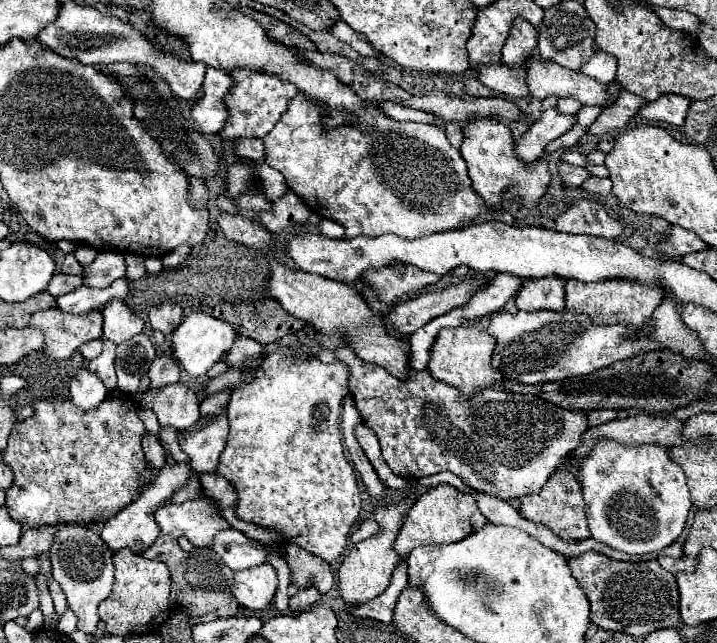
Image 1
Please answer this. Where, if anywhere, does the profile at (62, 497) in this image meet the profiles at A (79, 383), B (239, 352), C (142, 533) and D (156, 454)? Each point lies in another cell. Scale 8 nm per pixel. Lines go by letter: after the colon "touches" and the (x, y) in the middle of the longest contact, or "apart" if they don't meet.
A: touches (85, 410)
B: apart
C: touches (126, 505)
D: touches (142, 448)

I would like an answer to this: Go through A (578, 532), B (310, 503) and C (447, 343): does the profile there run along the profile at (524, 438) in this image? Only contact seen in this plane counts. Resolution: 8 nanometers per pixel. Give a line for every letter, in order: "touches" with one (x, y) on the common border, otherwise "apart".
A: touches (543, 484)
B: touches (348, 370)
C: touches (455, 386)

